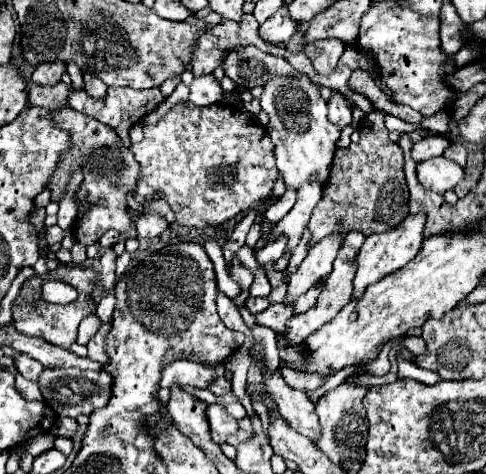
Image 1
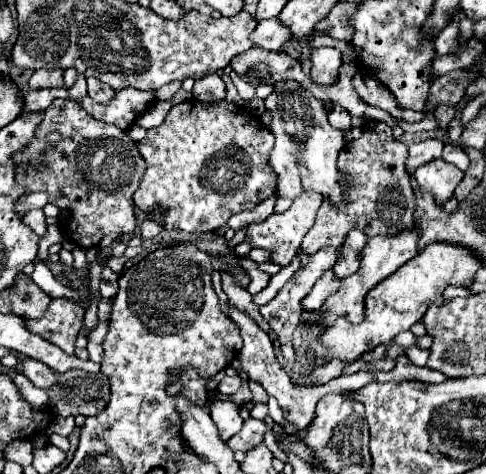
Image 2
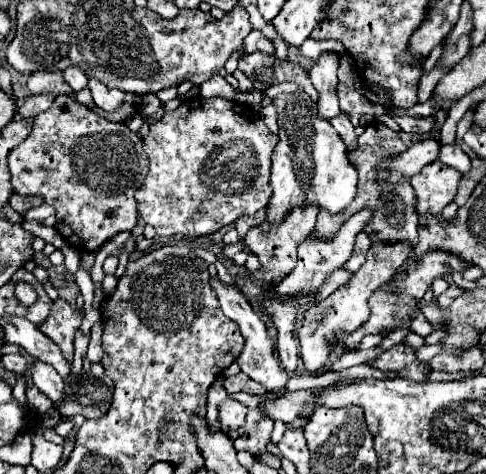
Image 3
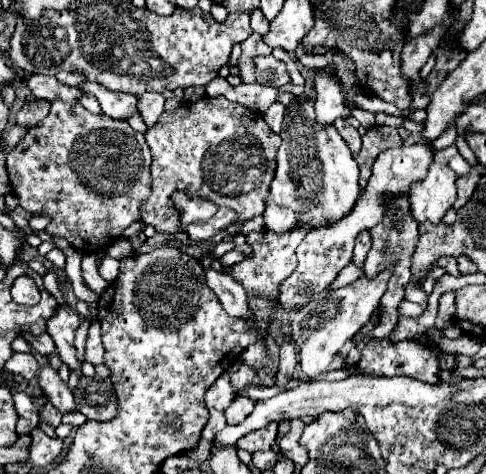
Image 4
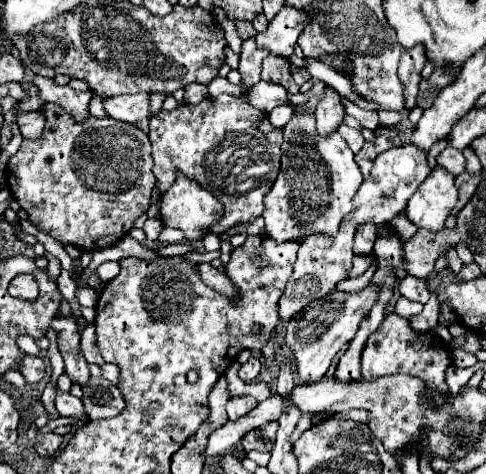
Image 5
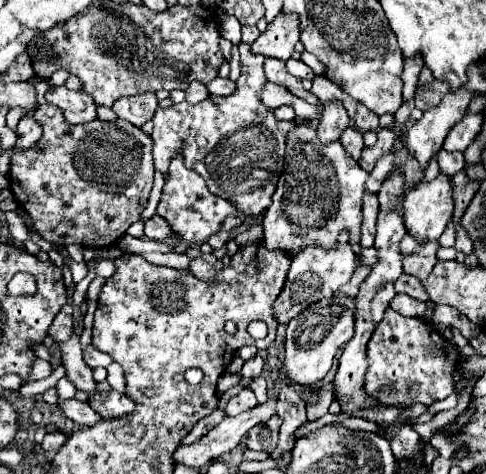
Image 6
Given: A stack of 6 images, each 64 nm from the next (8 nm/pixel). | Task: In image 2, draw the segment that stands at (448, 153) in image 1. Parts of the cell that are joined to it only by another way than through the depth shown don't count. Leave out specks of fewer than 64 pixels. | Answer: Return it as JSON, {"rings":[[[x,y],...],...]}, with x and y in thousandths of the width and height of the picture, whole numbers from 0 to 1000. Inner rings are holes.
{"rings":[[[918,300],[909,333],[914,333],[918,342],[934,346],[938,354],[947,354],[951,363],[963,359],[963,350],[967,350],[967,338],[963,338],[963,329],[955,325],[955,316],[951,316],[942,304],[930,304],[930,300]]]}

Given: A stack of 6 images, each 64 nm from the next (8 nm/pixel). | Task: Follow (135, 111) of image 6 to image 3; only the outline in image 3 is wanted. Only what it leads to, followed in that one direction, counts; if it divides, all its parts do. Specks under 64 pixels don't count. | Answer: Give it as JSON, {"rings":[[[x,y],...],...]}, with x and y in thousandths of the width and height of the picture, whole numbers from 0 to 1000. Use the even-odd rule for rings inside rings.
{"rings":[[[193,165],[181,173],[181,186],[189,194],[193,219],[202,228],[210,228],[214,236],[239,236],[243,228],[251,228],[255,207],[259,207],[259,198],[251,190],[226,190],[222,181],[214,181],[210,173],[202,173]]]}

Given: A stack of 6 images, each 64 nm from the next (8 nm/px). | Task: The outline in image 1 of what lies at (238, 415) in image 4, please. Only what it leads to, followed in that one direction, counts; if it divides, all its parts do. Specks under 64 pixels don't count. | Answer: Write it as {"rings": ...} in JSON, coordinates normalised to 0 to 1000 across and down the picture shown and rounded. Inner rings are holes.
{"rings":[[[457,852],[428,857],[428,886],[436,895],[436,928],[449,937],[465,932],[465,924],[490,907],[490,886],[473,878]]]}

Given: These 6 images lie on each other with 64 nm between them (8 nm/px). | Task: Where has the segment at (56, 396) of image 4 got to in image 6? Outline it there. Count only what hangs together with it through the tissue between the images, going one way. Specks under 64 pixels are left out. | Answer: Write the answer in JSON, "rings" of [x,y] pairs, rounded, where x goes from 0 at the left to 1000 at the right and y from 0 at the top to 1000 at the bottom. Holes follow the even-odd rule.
{"rings":[[[144,844],[140,852],[123,852],[123,861],[128,861],[128,869],[132,869],[144,886],[152,886],[156,895],[177,899],[177,903],[185,903],[185,899],[218,886],[218,882],[210,882],[206,873],[198,873],[181,852],[165,852],[160,844]]]}

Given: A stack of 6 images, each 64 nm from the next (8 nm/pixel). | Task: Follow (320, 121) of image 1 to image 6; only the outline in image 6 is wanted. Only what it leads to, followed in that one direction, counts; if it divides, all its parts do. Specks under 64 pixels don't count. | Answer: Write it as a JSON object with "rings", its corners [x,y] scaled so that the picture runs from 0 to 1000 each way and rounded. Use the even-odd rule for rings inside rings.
{"rings":[[[613,262],[609,274],[593,283],[584,363],[576,367],[560,430],[551,435],[539,477],[547,527],[584,532],[605,544],[630,519],[691,523],[704,485],[716,485],[728,536],[745,527],[741,519],[741,477],[745,477],[745,414],[757,363],[737,350],[737,342],[716,329],[700,300],[658,304],[650,274],[634,262]]]}

